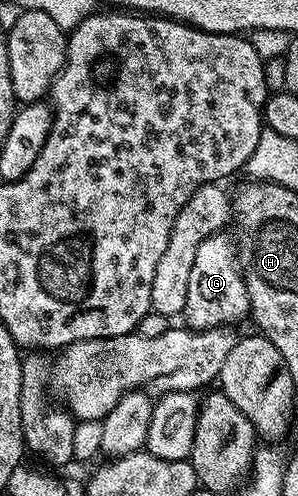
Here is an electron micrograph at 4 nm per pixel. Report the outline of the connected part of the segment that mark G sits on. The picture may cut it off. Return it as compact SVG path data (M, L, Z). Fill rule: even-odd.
M228 233L213 234L195 252L195 264L187 283L184 325L191 330L211 330L214 326L232 327L250 313L247 284L241 275L241 260L236 241Z

